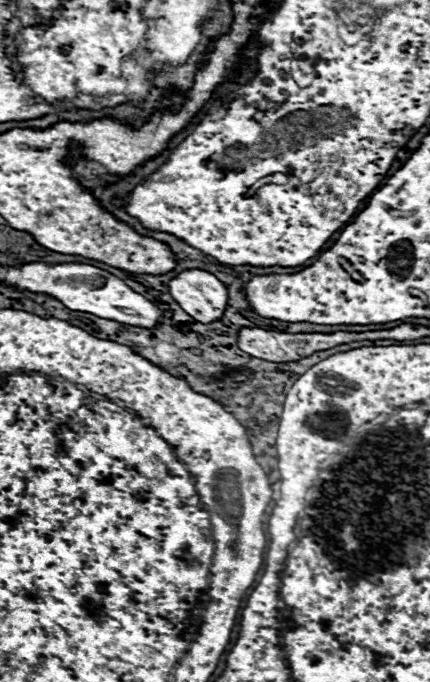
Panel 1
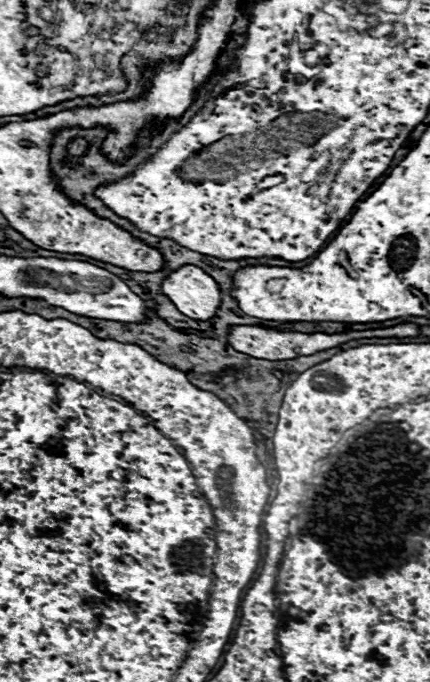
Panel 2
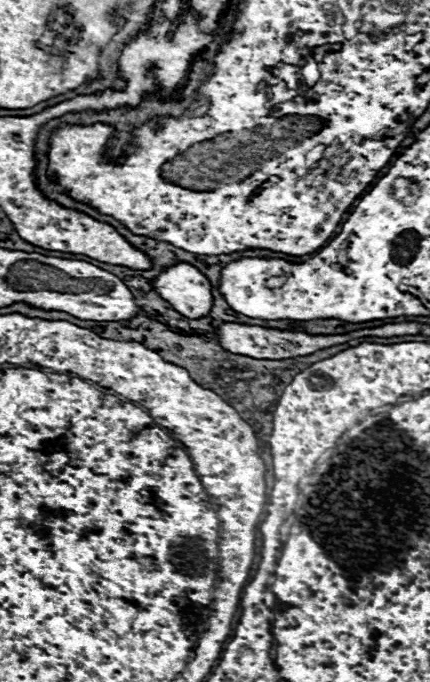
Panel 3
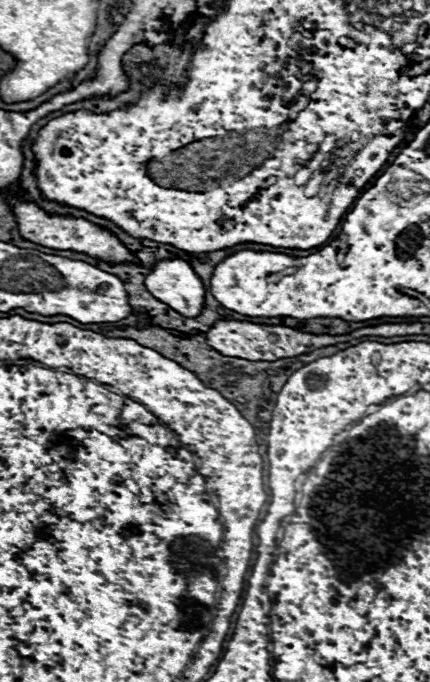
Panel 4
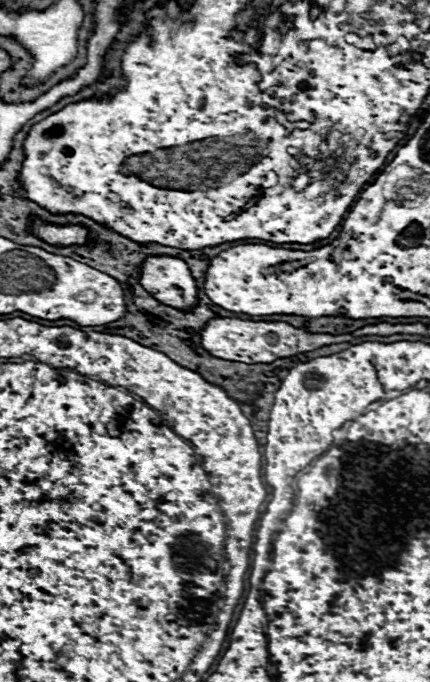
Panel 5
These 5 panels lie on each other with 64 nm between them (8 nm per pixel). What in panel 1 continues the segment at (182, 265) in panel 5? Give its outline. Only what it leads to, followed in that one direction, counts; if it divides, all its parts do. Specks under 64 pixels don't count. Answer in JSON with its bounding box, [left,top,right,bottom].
[168,270,228,324]

